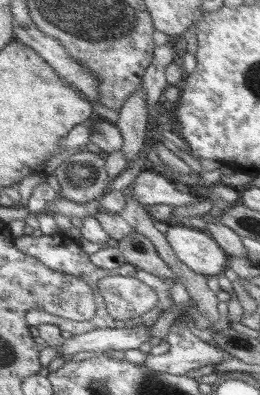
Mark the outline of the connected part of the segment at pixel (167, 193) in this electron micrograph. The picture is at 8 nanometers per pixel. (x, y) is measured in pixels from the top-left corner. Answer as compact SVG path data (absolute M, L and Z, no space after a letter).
M158 171L139 172L129 185L131 197L144 206L164 204L173 208L180 205L194 205L201 199L195 193L183 193L174 187L174 182Z

